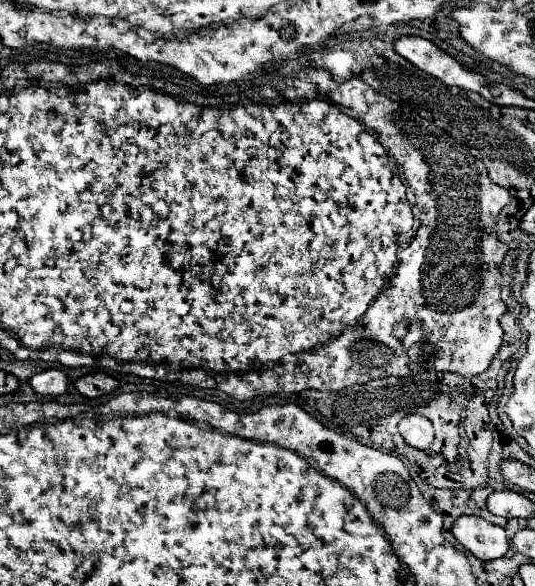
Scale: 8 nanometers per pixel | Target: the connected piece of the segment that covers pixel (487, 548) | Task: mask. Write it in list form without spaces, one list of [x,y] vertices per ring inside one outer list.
[[[472,515],[458,517],[452,525],[452,535],[480,561],[498,559],[510,547],[506,531],[498,525],[484,521],[482,517],[472,517]]]

